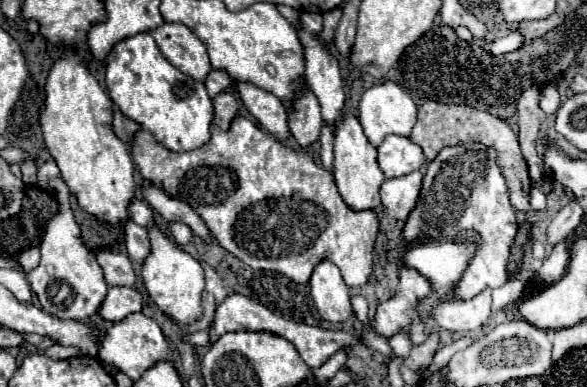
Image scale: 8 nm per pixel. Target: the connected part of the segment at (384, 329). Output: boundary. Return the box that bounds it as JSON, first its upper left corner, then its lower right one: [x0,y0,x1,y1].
[371,261,431,345]

